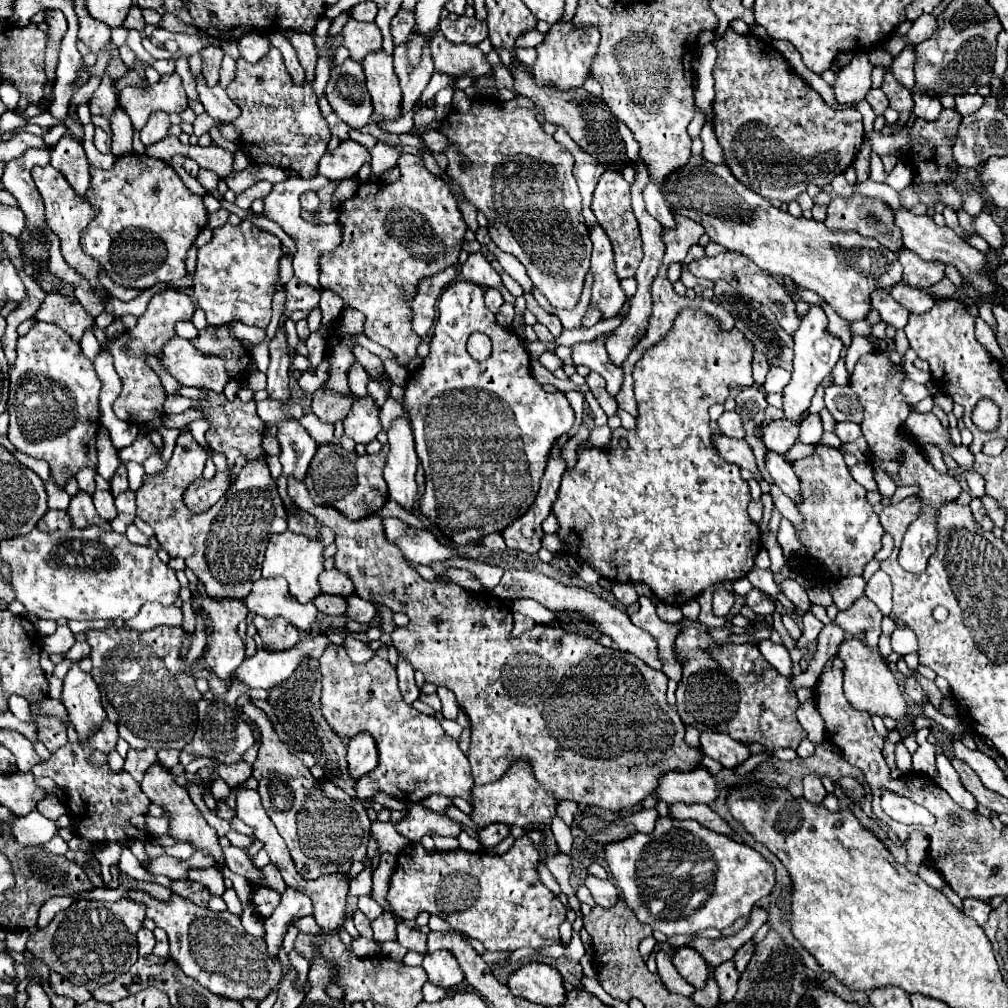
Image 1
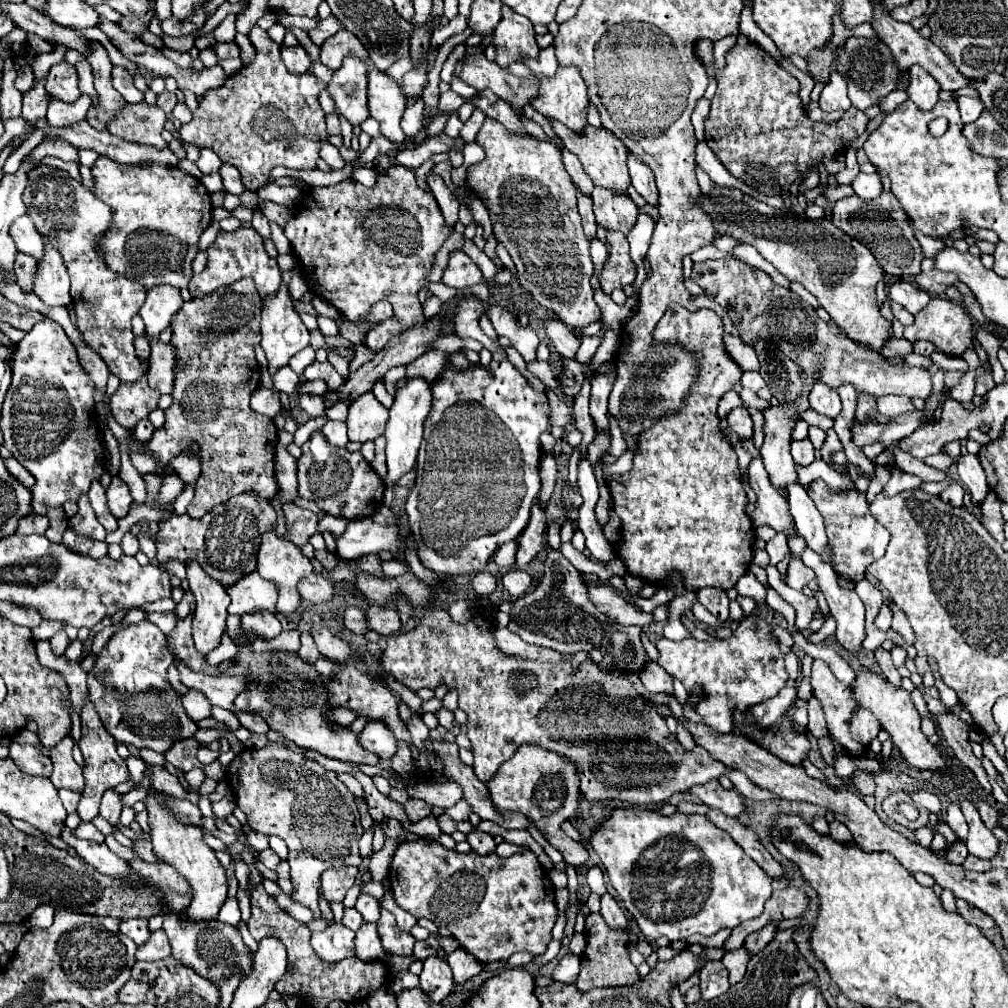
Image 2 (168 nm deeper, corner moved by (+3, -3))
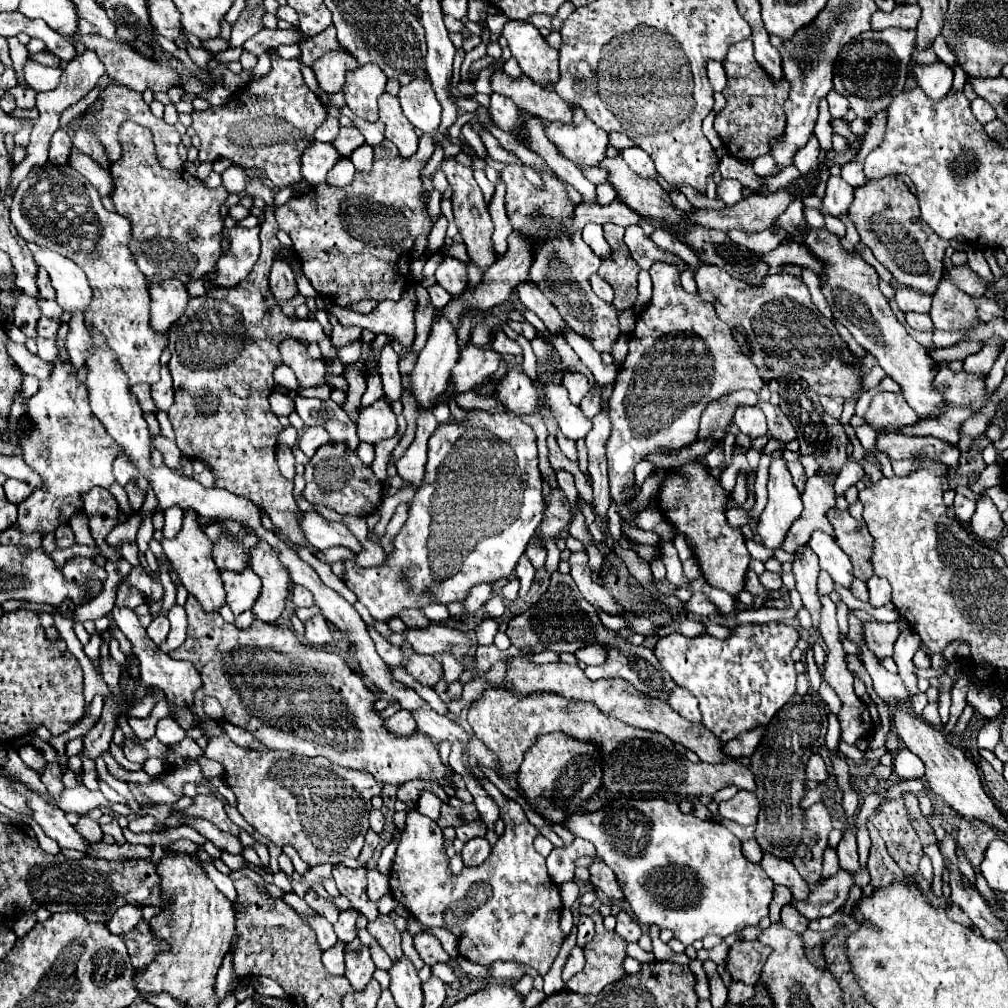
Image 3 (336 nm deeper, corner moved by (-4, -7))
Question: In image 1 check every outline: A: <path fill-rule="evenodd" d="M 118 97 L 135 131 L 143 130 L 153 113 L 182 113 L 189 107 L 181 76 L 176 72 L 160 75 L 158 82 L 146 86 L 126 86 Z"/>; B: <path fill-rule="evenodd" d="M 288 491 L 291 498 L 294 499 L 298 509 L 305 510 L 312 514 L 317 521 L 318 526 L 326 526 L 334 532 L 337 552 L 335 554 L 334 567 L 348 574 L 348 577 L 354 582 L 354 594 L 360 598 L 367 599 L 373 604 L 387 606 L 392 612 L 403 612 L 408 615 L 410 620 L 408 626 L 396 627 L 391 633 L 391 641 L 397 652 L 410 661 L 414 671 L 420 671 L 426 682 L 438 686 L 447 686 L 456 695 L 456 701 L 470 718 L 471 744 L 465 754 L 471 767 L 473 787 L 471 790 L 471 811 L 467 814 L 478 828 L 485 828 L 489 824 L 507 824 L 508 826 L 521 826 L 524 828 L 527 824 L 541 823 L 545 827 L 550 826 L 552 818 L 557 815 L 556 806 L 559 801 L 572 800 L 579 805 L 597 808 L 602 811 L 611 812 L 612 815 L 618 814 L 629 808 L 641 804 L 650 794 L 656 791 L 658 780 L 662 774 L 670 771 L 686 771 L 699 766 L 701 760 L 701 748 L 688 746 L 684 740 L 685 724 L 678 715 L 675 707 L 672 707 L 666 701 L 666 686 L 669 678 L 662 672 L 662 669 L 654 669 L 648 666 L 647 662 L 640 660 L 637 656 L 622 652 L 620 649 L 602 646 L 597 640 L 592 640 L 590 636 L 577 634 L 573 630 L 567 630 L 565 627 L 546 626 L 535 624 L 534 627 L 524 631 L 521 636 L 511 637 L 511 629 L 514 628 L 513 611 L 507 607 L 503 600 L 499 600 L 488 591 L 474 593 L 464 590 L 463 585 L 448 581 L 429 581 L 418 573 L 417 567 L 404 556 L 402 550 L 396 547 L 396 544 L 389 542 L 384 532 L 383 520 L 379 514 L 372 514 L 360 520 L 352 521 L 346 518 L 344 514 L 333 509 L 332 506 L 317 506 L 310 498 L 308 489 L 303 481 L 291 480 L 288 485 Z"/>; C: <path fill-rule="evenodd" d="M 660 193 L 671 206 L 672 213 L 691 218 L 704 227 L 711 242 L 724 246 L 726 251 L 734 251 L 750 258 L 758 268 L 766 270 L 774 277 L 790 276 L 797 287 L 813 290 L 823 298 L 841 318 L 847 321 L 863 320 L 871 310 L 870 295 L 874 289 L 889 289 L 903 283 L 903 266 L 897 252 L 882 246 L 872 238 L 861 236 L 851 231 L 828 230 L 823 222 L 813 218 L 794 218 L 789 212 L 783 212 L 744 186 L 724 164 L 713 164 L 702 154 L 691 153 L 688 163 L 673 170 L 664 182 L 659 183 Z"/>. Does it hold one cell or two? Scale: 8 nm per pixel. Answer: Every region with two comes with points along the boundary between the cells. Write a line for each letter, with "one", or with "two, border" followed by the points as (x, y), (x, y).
A: one
B: two, border (473, 785), (498, 780), (516, 761), (522, 760), (531, 768), (534, 780), (558, 801)
C: one

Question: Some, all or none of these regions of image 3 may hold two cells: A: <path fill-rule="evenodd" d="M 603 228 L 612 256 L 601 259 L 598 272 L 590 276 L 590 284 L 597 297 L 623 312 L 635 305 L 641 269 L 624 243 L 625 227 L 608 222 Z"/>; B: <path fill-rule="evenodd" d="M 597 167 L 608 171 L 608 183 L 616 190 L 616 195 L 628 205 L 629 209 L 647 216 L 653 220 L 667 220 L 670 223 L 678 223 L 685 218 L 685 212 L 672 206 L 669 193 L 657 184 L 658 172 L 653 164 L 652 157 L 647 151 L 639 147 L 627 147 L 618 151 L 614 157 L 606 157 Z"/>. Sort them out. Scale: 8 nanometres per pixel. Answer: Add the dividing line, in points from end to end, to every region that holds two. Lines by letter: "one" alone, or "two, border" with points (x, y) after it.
A: two, border (597, 273), (611, 287), (613, 291), (612, 303)
B: two, border (621, 150), (620, 156), (631, 170), (655, 182)

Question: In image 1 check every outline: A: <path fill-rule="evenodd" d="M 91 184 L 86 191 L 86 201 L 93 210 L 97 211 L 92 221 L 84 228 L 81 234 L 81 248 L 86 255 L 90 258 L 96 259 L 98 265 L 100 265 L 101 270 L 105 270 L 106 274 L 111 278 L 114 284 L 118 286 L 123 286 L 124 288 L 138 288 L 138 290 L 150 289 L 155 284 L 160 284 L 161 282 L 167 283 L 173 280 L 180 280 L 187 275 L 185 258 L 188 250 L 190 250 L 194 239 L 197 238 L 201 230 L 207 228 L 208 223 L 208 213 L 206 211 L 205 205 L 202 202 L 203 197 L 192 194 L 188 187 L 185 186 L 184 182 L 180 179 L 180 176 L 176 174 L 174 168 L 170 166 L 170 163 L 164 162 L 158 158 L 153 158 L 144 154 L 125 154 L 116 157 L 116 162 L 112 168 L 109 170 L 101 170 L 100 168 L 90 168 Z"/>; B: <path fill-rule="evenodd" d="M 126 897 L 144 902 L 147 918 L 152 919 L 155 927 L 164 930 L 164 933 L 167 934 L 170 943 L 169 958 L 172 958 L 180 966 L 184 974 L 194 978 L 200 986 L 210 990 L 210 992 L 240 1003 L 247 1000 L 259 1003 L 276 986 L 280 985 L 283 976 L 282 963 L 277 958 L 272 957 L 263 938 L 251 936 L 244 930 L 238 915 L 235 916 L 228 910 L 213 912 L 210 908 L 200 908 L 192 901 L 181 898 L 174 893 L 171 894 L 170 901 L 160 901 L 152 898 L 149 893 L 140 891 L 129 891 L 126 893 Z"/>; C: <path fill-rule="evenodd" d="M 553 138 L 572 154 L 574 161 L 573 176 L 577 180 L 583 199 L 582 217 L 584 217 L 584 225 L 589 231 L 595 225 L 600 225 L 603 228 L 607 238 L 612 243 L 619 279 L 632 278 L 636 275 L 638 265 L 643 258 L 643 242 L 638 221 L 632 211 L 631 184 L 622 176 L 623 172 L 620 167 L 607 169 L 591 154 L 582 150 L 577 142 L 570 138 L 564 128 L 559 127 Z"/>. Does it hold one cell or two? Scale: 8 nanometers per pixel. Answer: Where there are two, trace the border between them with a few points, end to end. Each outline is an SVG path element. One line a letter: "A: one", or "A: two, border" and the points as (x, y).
A: one
B: one
C: two, border (607, 169), (599, 176), (596, 182), (590, 205), (590, 209), (599, 224)

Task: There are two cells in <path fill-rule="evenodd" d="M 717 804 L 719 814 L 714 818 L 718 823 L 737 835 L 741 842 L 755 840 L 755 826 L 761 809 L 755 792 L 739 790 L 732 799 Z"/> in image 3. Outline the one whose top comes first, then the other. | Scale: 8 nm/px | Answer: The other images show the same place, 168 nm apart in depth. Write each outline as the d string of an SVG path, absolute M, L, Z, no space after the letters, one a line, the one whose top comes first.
M739 790L732 799L720 801L717 804L719 816L742 826L756 826L761 806L755 792Z
M719 815L714 816L714 818L718 820L718 823L721 823L724 827L729 829L732 834L737 835L741 842L745 840L755 840L755 826L742 826Z

